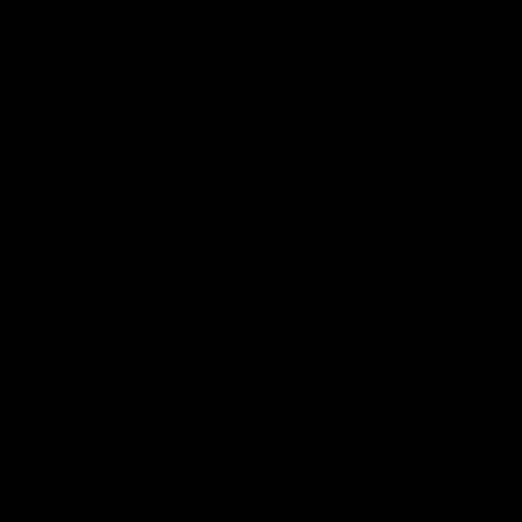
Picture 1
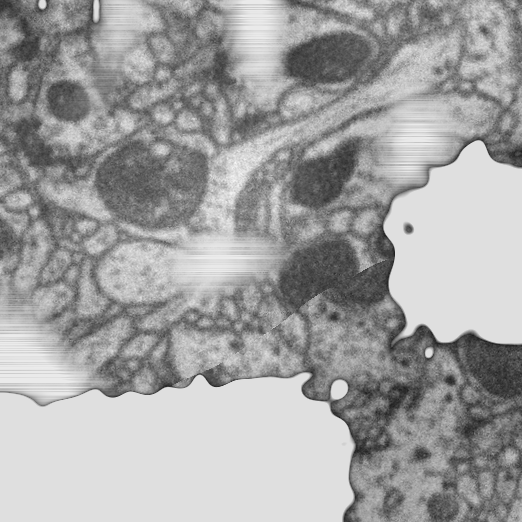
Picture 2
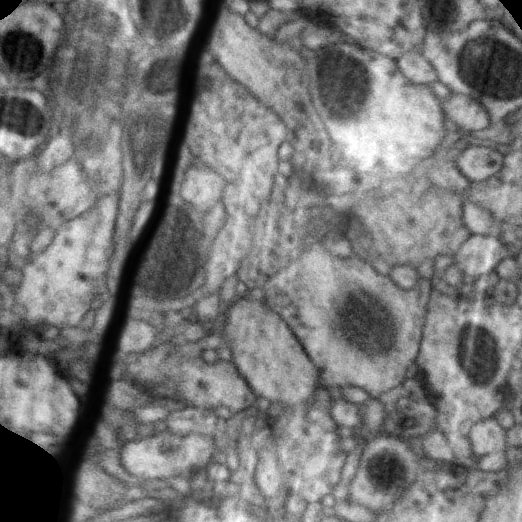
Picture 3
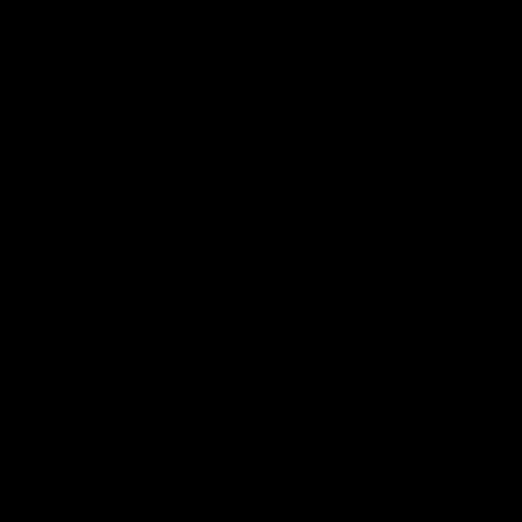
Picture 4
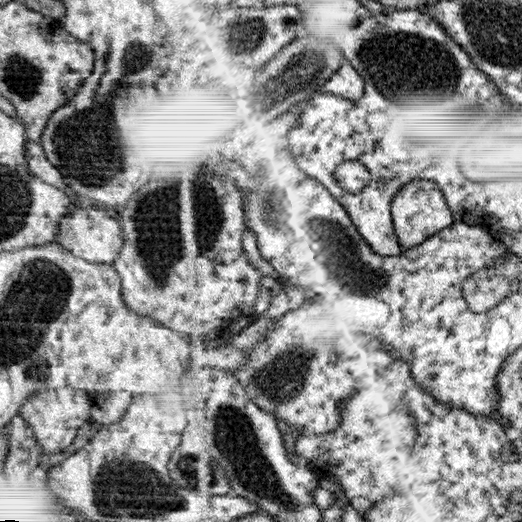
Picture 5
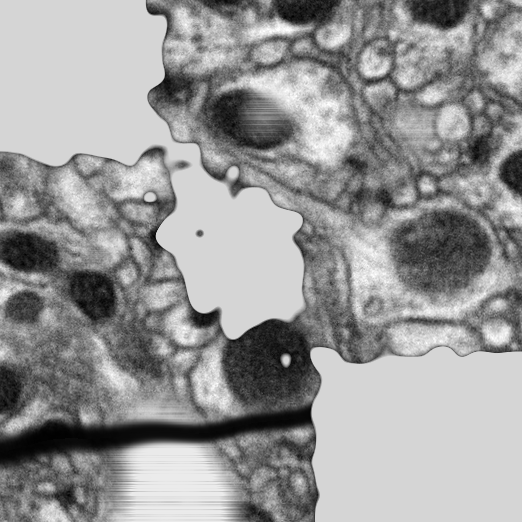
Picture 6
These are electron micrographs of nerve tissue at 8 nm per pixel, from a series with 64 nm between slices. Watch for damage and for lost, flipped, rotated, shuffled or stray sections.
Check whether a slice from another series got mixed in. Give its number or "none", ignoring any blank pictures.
5

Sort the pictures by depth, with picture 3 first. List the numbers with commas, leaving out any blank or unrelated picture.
3, 6, 2

